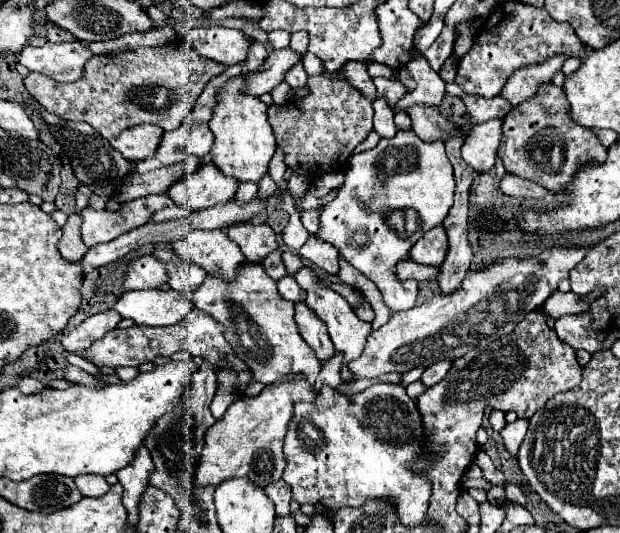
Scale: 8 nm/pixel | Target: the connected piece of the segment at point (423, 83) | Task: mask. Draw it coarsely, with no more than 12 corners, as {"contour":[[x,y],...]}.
{"contour":[[419,54],[407,70],[417,82],[393,110],[413,104],[439,104],[445,82]]}

